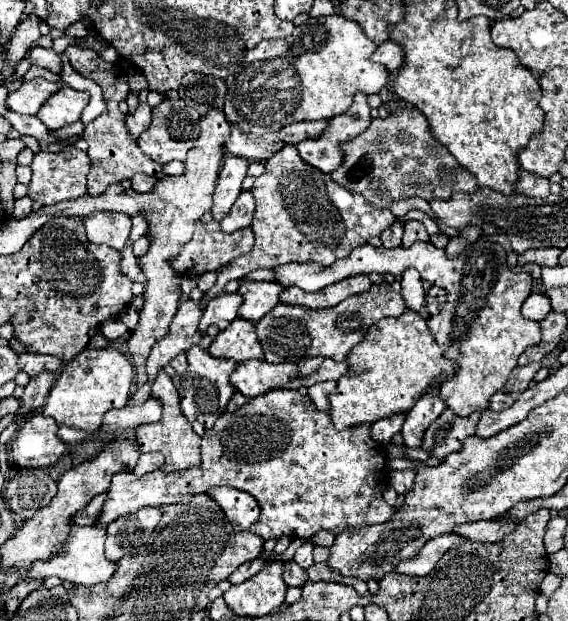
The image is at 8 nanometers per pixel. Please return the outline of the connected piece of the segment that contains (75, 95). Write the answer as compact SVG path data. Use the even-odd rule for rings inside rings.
M65 85L61 91L57 91L57 95L51 95L45 101L45 107L41 107L37 117L47 129L61 129L65 125L79 121L87 103L89 103L87 91L75 91Z

